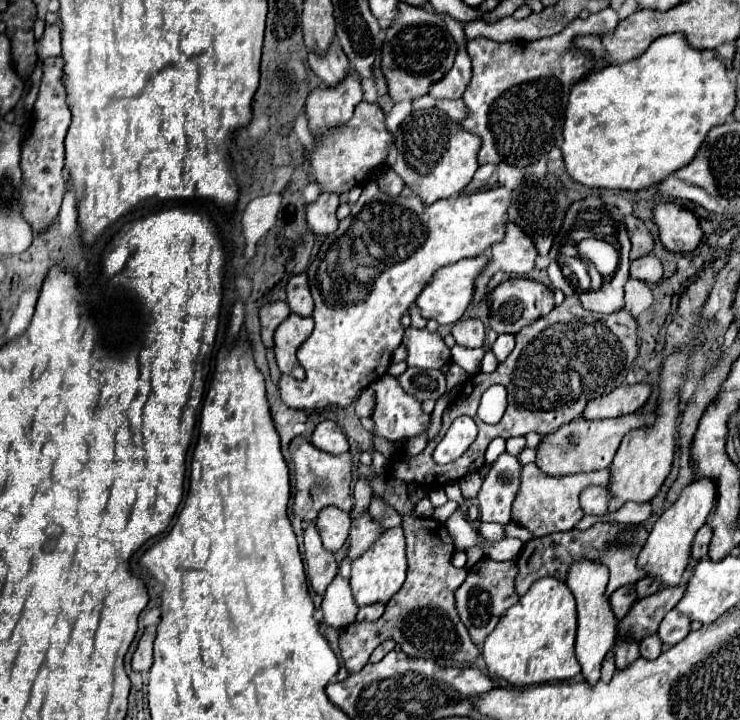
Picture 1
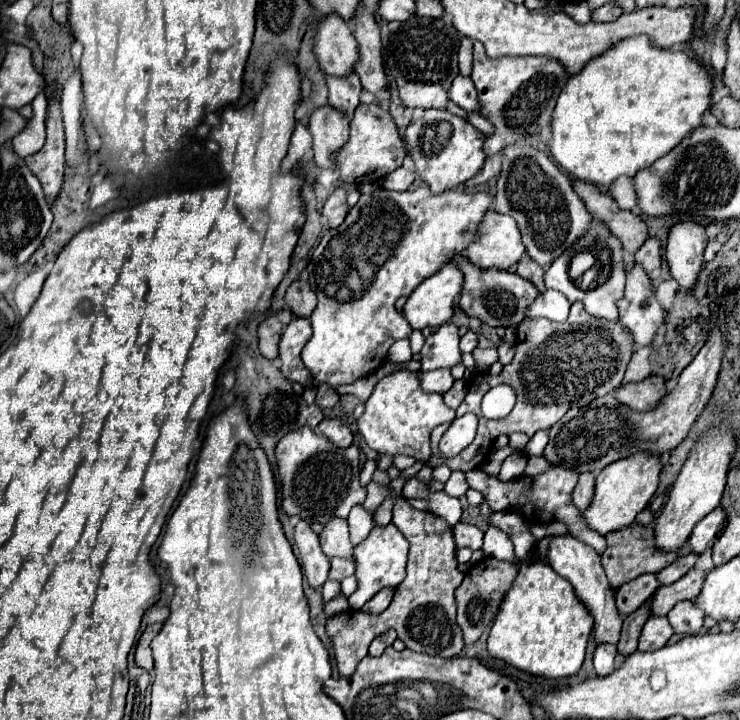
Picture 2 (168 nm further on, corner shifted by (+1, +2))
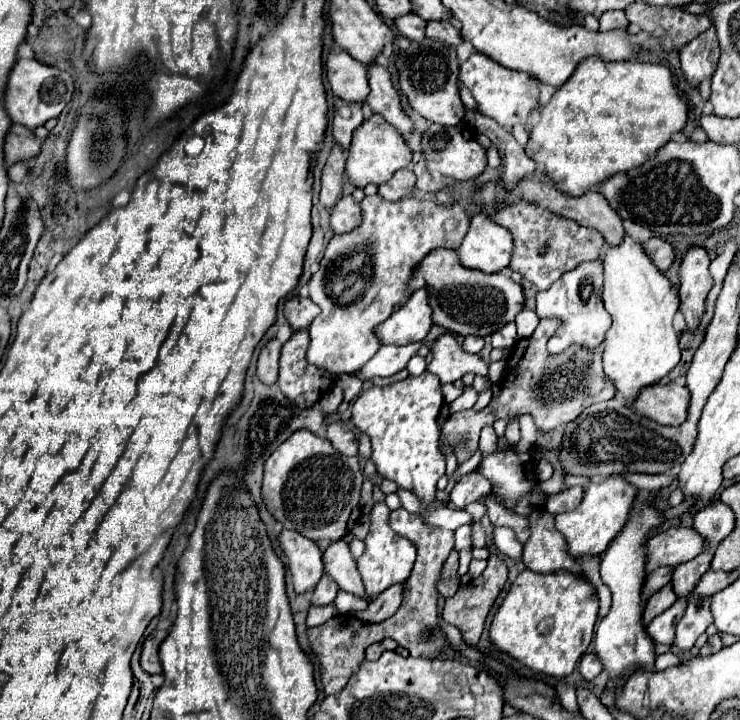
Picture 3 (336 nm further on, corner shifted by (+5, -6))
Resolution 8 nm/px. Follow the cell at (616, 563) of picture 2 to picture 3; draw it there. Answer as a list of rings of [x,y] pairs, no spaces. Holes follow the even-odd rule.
[[[676,526],[662,530],[652,536],[646,546],[646,572],[654,572],[660,566],[676,568],[692,558],[696,558],[704,550],[704,540],[692,532],[688,526]]]

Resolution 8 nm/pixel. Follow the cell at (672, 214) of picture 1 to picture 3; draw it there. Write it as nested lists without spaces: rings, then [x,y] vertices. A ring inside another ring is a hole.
[[[690,246],[682,256],[682,264],[678,270],[678,294],[680,312],[686,318],[688,330],[696,330],[700,326],[700,316],[706,310],[706,296],[712,288],[712,274],[708,272],[708,264],[708,252],[702,246]]]

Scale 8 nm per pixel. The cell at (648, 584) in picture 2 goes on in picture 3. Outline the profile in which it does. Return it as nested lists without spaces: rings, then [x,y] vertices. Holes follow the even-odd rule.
[[[660,568],[652,574],[648,574],[646,582],[642,586],[642,600],[648,600],[654,592],[658,592],[662,586],[666,586],[670,582],[670,576],[672,576],[672,570],[668,570],[668,568]]]

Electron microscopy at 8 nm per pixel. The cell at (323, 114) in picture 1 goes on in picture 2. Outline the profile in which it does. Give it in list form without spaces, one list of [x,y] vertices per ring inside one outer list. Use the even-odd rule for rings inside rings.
[[[332,106],[316,108],[310,116],[308,130],[312,134],[314,160],[318,168],[336,168],[334,154],[348,142],[348,120]]]

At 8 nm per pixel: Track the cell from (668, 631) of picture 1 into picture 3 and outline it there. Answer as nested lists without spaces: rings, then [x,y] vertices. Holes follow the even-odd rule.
[[[692,598],[688,602],[688,608],[684,612],[684,618],[680,618],[680,622],[676,624],[676,640],[674,644],[688,652],[700,634],[706,632],[706,628],[712,624],[712,614],[710,614],[710,600],[698,600]]]

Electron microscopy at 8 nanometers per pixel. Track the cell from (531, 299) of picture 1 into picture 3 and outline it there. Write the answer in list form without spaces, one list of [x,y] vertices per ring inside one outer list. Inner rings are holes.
[[[434,250],[416,266],[410,280],[410,292],[426,288],[430,294],[430,304],[434,310],[434,324],[444,326],[448,332],[462,336],[488,336],[502,326],[514,322],[516,314],[524,308],[522,286],[504,274],[484,274],[480,270],[468,270],[460,264],[454,250]]]

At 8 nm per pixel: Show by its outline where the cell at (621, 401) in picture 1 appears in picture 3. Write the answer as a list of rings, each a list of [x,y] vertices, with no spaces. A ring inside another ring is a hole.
[[[680,382],[646,386],[632,402],[636,414],[664,426],[682,424],[686,416],[686,406],[688,406],[688,390]]]

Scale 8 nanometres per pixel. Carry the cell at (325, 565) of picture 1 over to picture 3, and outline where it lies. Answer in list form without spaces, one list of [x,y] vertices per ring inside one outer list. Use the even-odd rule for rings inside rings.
[[[282,530],[278,544],[288,558],[294,590],[298,594],[312,590],[324,574],[320,548],[312,540],[292,530]]]

